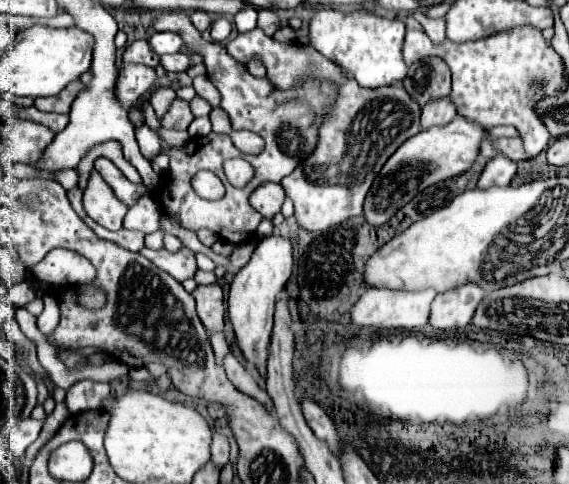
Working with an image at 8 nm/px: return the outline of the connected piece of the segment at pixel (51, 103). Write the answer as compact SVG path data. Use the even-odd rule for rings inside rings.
M71 82L69 86L65 86L59 94L55 96L47 96L47 98L35 98L35 106L43 112L61 112L61 114L69 114L71 110L71 102L75 100L75 94L79 94L79 90L83 90L81 82Z

